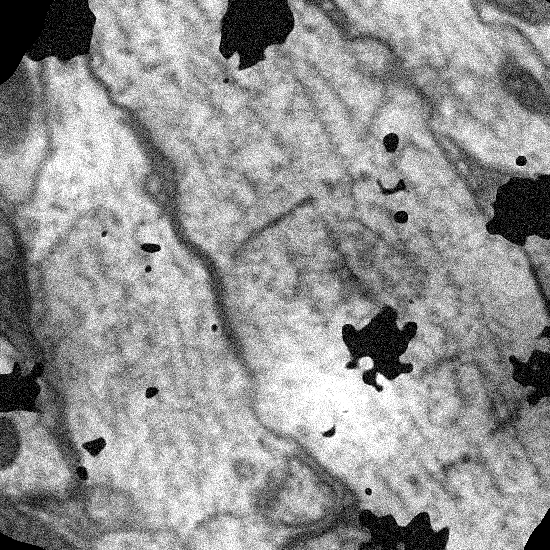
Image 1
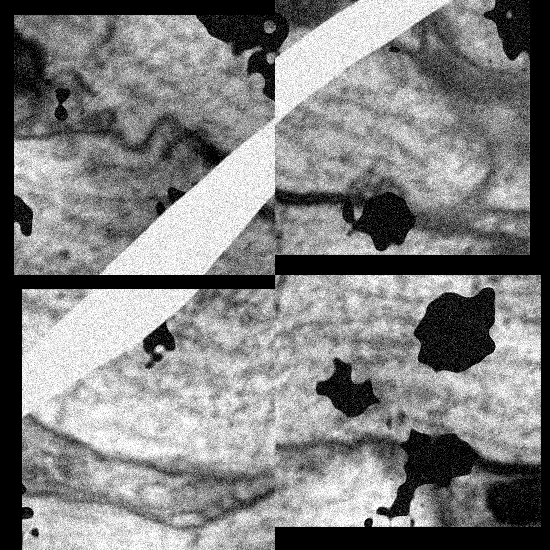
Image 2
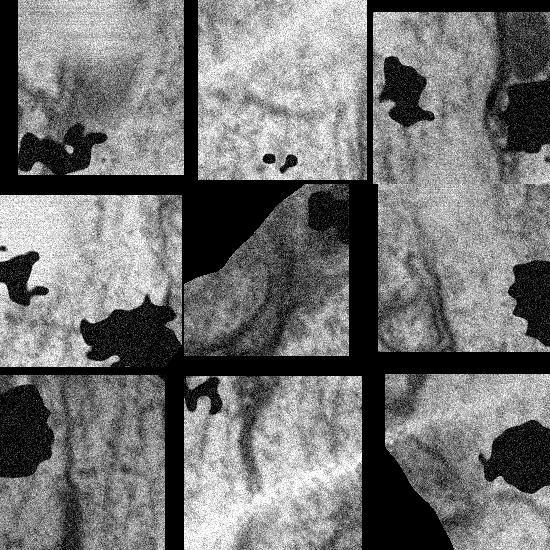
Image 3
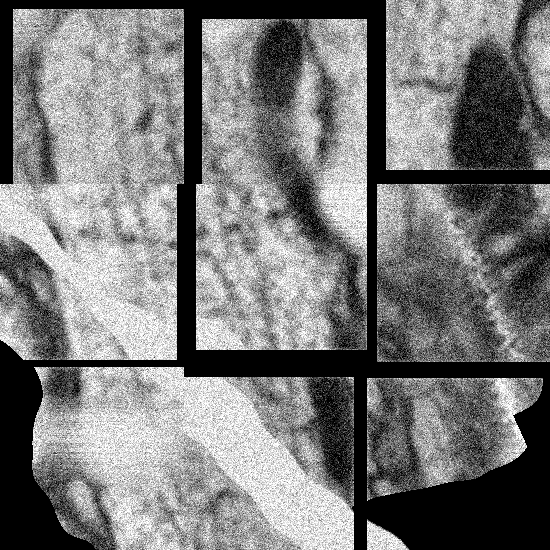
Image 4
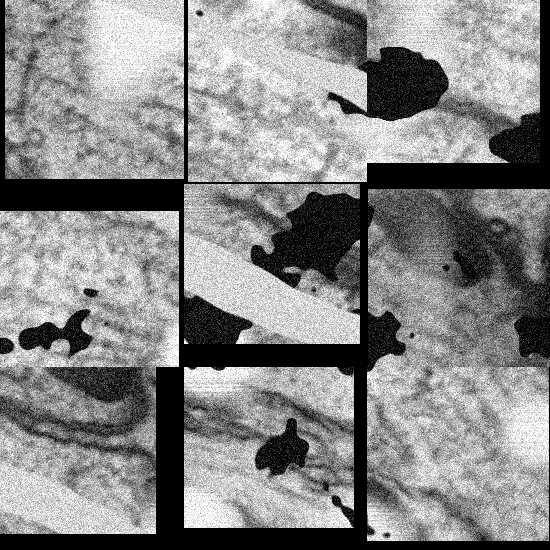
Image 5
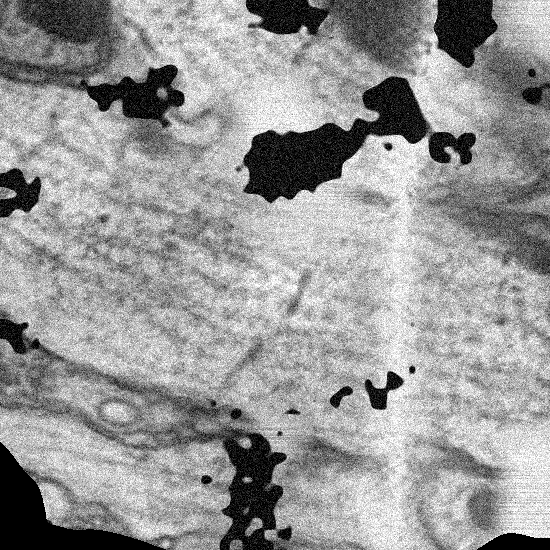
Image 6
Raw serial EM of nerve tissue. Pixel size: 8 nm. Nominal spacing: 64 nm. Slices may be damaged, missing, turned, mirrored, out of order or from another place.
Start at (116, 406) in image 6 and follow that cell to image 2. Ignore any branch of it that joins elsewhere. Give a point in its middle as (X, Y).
(157, 496)

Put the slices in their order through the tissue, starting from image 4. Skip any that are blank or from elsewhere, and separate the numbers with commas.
4, 5, 6, 2, 3, 1

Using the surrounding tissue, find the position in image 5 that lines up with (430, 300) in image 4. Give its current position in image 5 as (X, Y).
(513, 361)

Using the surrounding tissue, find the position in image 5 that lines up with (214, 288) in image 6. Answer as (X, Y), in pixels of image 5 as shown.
(241, 157)

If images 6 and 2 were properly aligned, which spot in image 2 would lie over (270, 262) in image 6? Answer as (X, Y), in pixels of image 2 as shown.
(274, 310)

